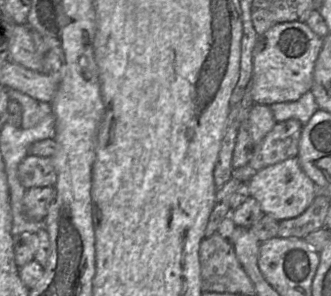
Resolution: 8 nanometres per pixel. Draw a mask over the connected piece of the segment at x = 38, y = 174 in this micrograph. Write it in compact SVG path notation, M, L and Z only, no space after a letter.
M29 154L18 166L18 178L26 190L32 187L54 186L57 182L57 173L52 157Z

